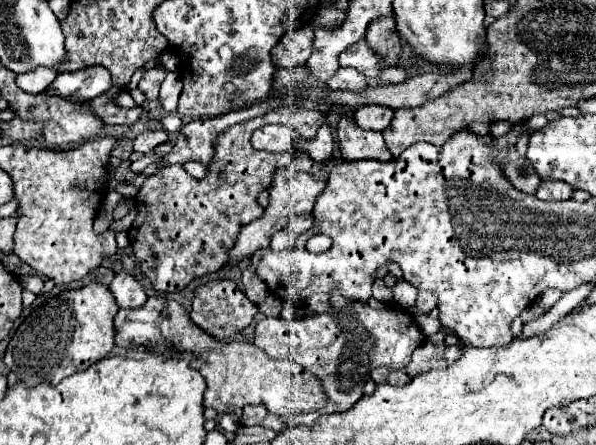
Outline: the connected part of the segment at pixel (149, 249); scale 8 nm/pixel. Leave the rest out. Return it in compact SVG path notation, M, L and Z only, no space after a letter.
M271 111L267 115L243 121L241 125L233 125L227 131L223 131L215 143L215 157L213 163L207 167L205 179L191 177L183 165L167 165L159 173L151 175L143 187L139 189L135 197L137 205L137 217L129 229L129 241L133 247L133 255L141 263L143 273L151 279L153 287L157 291L169 291L177 293L183 287L187 287L193 279L203 277L207 273L219 271L229 261L229 249L235 247L239 229L263 215L263 207L257 203L257 195L271 185L271 177L279 165L291 167L297 171L311 171L313 159L307 153L269 153L269 151L257 151L251 145L251 135L255 129L277 123L281 119L281 111Z

